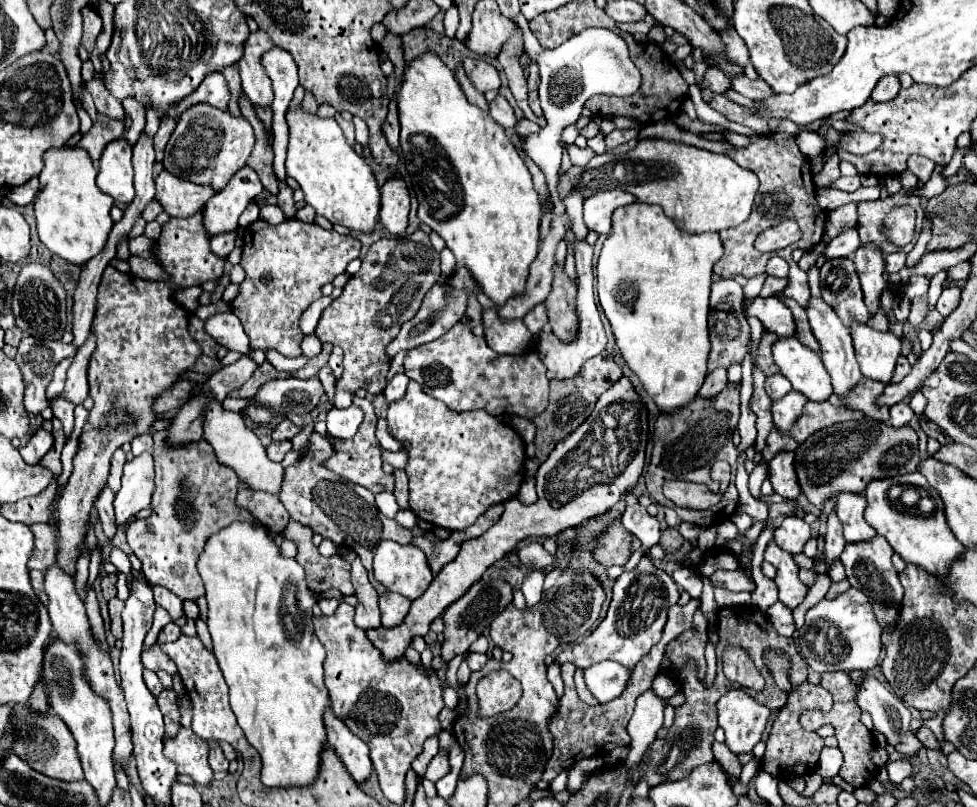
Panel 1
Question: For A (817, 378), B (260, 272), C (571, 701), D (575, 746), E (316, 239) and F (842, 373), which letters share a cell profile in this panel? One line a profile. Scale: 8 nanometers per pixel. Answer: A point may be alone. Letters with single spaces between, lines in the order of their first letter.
A
B E
C D
F

